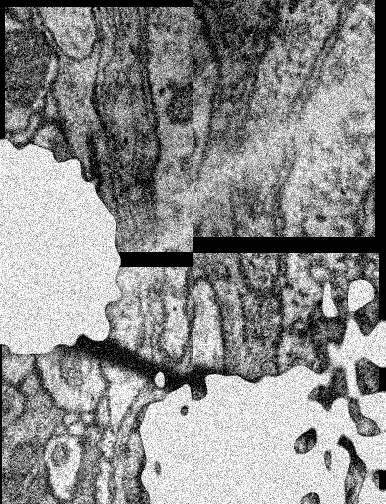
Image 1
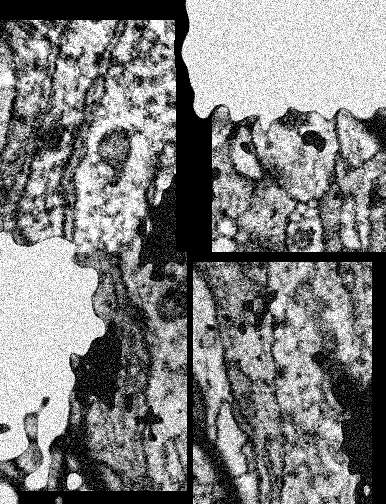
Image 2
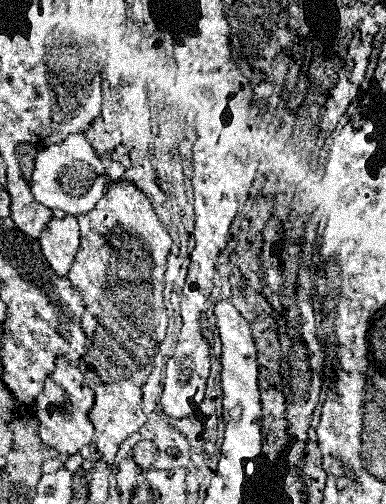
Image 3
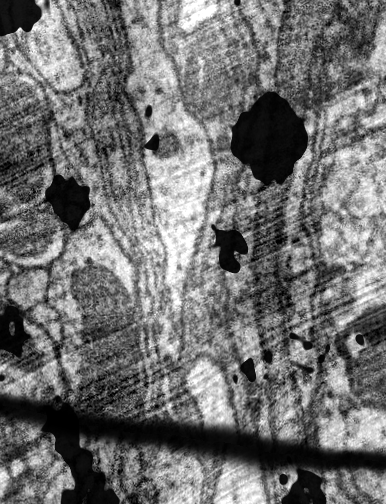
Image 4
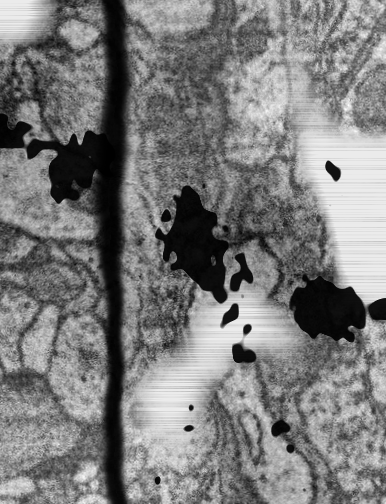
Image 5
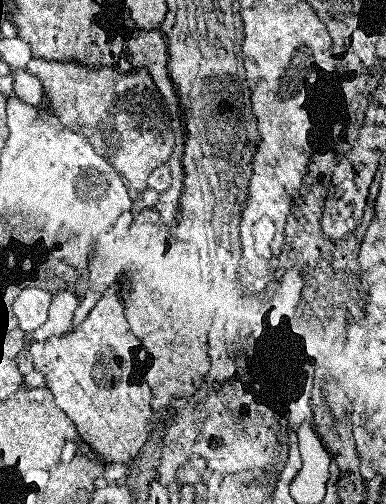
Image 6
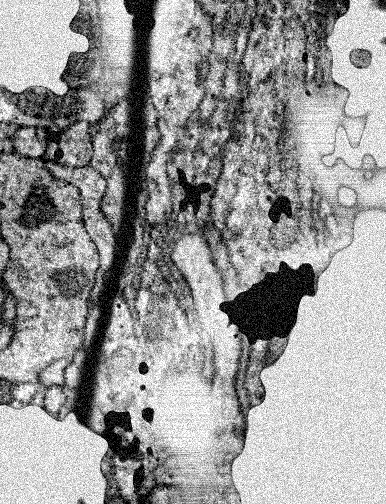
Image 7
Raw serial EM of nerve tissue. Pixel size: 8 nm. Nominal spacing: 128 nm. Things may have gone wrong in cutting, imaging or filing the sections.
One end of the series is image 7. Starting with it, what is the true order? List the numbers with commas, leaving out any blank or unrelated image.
7, 4, 3, 1, 2, 6, 5

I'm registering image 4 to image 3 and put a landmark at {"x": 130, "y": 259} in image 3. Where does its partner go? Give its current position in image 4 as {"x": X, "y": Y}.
{"x": 105, "y": 312}

